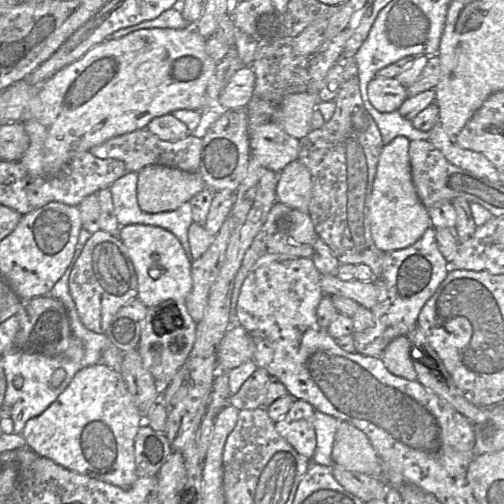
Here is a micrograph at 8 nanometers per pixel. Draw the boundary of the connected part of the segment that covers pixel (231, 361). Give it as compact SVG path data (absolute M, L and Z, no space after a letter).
M233 324L226 331L217 350L218 371L228 372L253 359L254 342L239 324Z

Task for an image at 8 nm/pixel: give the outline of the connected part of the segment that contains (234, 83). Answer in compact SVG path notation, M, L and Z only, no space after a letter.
M250 66L238 69L220 93L217 107L221 110L245 109L252 98L256 76Z

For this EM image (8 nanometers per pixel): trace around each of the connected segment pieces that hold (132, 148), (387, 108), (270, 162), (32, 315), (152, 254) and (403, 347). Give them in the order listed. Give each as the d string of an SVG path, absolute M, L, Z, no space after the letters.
M146 128L123 134L94 146L89 152L99 159L116 159L125 164L128 172L139 172L149 165L163 165L187 172L197 172L200 165L202 139L188 134L175 142L160 140Z
M374 77L367 86L371 105L380 113L398 111L407 99L406 88L396 78Z
M271 121L264 125L255 128L249 133L249 146L251 156L257 162L279 174L291 162L298 159L299 155L299 140L287 134L276 122Z
M51 296L21 300L16 315L19 322L18 332L14 339L16 348L30 353L64 356L74 360L80 360L83 357L83 343L72 334L67 311L59 300Z
M133 224L122 226L118 237L125 245L137 275L137 298L147 308L164 302L185 301L192 288L192 262L171 232L156 226Z
M398 336L393 339L381 355L387 370L407 380L416 380L417 373L411 358L412 348L413 345L407 336Z

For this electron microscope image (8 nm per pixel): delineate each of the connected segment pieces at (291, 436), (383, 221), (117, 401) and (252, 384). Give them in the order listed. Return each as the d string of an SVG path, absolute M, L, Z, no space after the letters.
M294 399L289 411L275 422L277 433L300 455L312 460L316 449L316 434L313 425L315 409L301 399Z
M398 136L384 145L369 201L370 231L376 247L388 253L413 245L431 225L428 209L424 207L415 190L409 161L410 141Z
M98 363L79 370L66 389L44 412L27 421L21 435L27 448L38 456L79 474L129 489L140 475L135 463L135 438L143 424L144 420L121 372Z
M259 368L244 382L239 391L230 397L229 404L240 410L254 410L264 405L270 375Z

